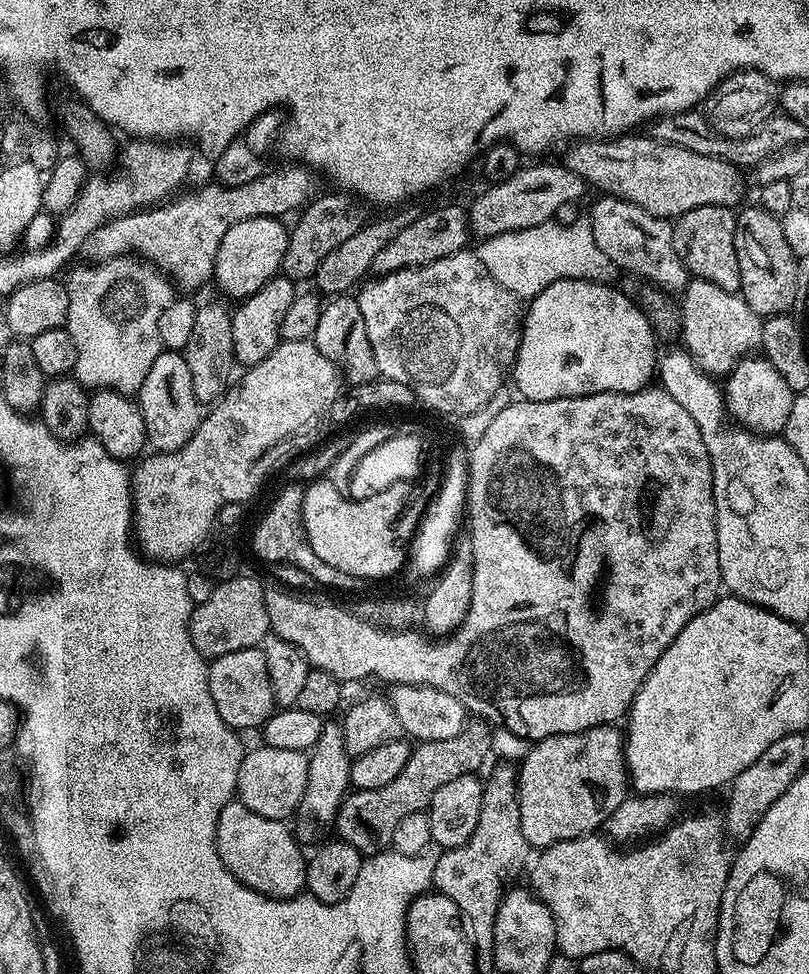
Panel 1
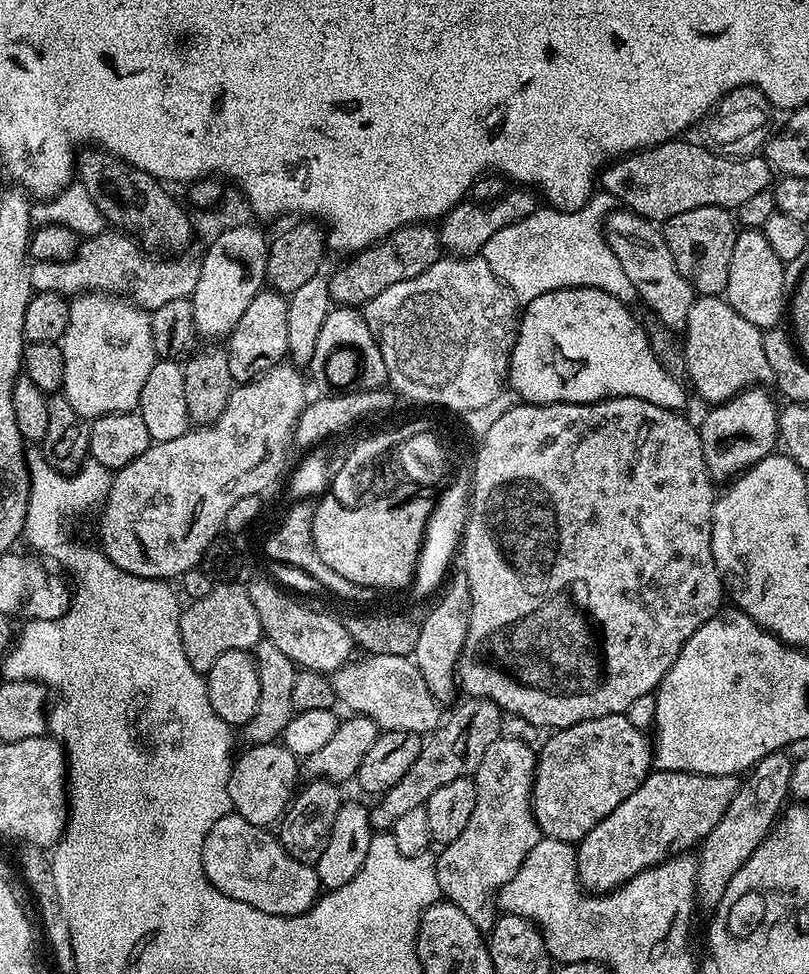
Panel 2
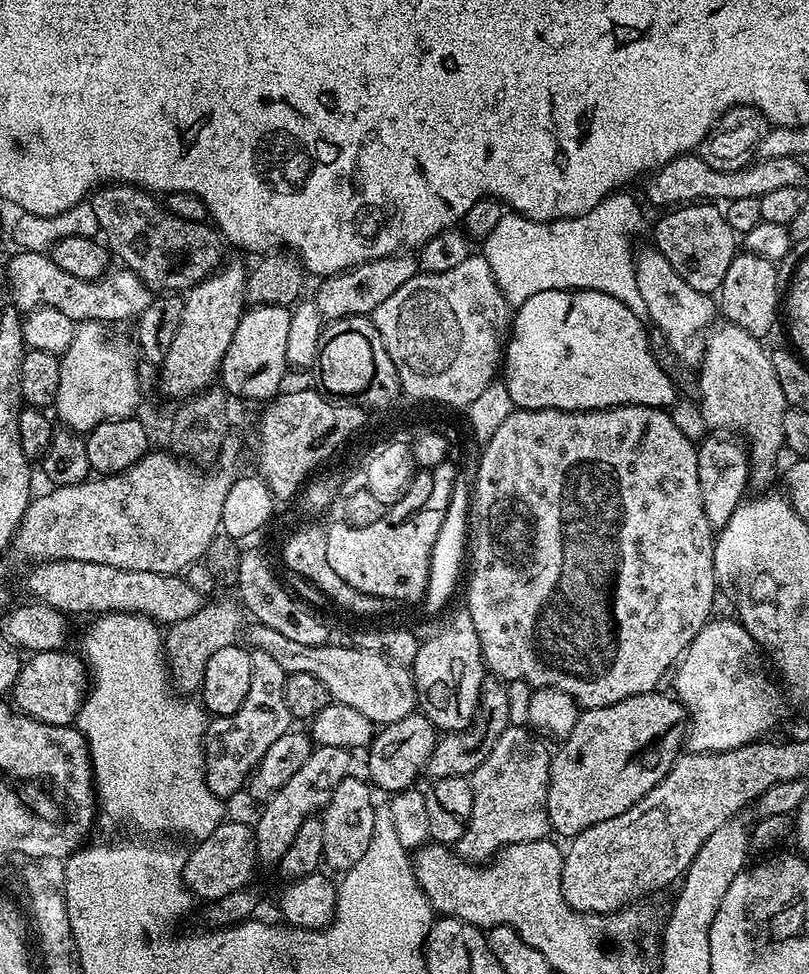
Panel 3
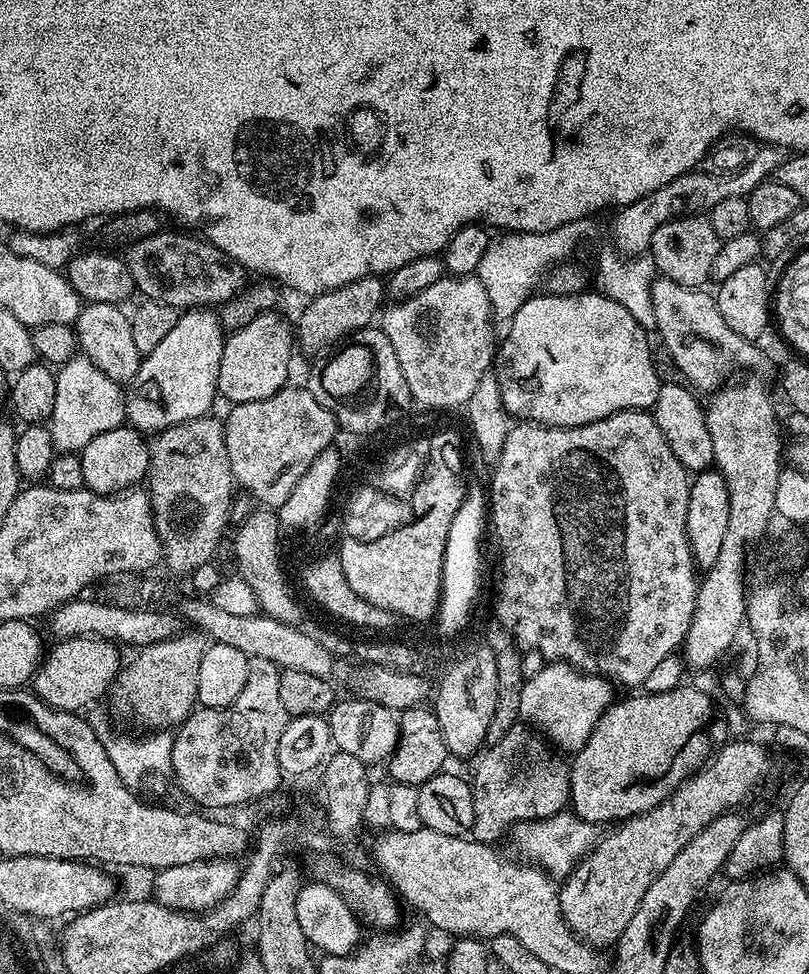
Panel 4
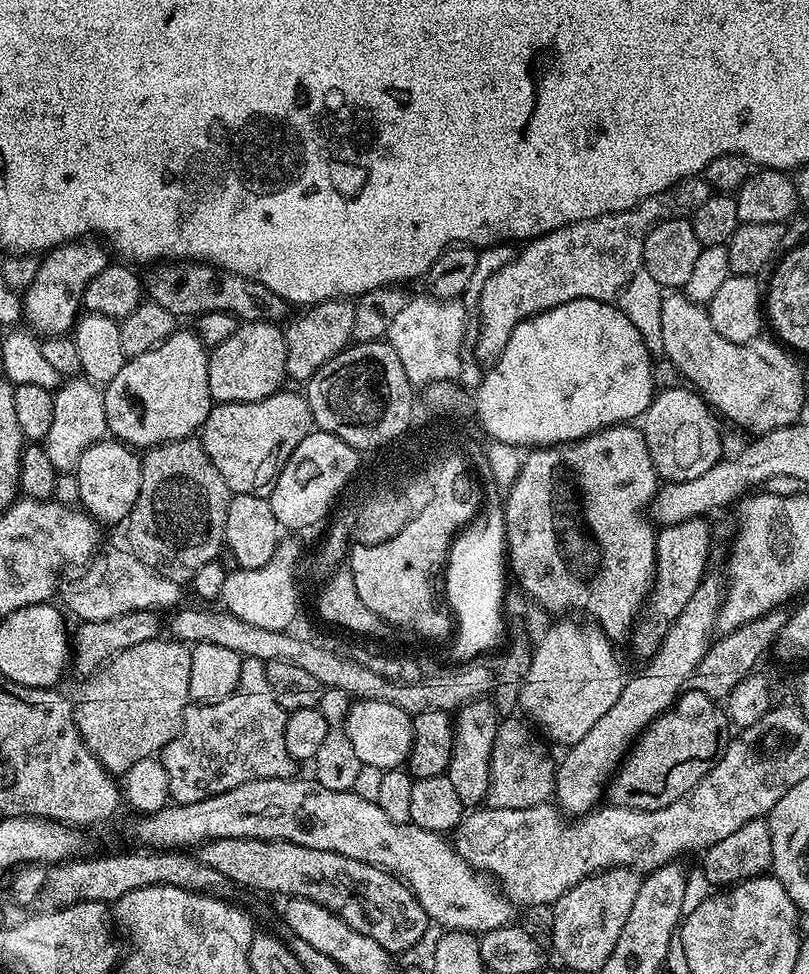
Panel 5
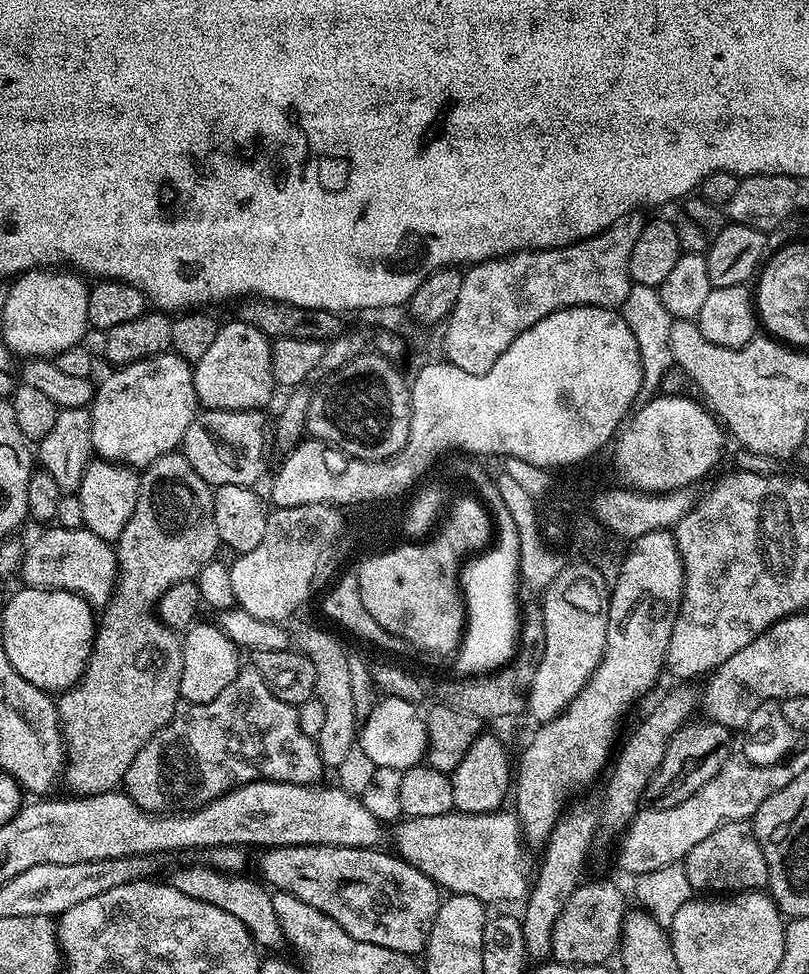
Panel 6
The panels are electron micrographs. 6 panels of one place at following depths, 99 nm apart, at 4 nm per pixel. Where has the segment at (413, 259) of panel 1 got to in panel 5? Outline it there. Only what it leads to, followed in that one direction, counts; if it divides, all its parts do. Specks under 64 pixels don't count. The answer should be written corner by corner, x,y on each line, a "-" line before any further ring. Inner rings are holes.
351,299
324,300
321,304
311,305
300,317
289,319
284,328
286,338
287,379
306,382
330,358
349,347
356,318
356,305

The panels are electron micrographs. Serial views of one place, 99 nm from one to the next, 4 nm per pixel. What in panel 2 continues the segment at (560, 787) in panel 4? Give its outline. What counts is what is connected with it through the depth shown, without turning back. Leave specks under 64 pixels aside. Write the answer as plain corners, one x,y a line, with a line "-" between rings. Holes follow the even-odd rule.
501,735
494,746
486,750
482,766
474,773
476,801
466,830
462,830
454,842
443,845
440,853
434,856
441,897
458,906
458,910
485,934
491,932
496,921
500,889
518,874
522,862
526,862
526,854
530,854
542,839
532,813
532,783
537,759
537,749

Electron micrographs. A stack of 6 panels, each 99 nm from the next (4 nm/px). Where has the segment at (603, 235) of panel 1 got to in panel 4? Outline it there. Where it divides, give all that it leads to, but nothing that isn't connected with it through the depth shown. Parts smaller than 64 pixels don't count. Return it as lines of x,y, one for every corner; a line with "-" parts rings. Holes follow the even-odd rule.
665,276
652,281
655,331
660,332
663,351
674,358
681,377
693,389
701,388
705,394
711,394
733,379
732,371
736,367
756,368
764,356
753,341
734,334
734,330
726,326
726,318
722,318
718,310
715,295
704,291
708,290
678,286
678,282

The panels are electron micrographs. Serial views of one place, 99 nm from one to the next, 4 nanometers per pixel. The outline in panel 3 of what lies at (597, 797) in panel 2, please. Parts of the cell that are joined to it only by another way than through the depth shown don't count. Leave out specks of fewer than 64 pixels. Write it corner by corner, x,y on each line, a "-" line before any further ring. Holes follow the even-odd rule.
663,691
643,692
601,708
581,711
574,730
563,737
560,749
555,749
548,783
548,822
553,833
561,832
565,838
577,836
582,830
606,818
618,818
622,810
630,810
634,802
642,799
672,768
676,757
686,744
686,713
675,695
663,696

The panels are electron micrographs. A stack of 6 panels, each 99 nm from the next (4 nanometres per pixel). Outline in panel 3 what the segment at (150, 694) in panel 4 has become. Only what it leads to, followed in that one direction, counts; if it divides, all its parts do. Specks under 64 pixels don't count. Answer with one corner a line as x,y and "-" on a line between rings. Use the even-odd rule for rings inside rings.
208,606
198,614
173,624
167,629
164,636
164,651
168,662
168,671
172,677
173,685
181,693
195,693
206,674
206,662
210,662
210,658
214,658
214,654
218,654
218,650
237,643
241,639
241,609
236,608
211,608

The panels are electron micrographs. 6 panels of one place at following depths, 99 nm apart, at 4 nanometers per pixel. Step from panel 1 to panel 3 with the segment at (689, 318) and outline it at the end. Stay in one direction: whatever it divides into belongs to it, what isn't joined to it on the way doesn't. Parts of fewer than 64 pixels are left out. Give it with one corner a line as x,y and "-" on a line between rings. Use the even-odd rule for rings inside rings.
727,322
721,325
721,328
713,327
708,333
708,339
704,341
704,358
698,365
700,377
698,405
709,429
731,430
743,437
752,465
751,487
764,490
771,485
768,483
776,476
776,455
784,448
784,419
790,405
786,402
786,394
782,394
778,374
774,374
769,349
767,347
764,349
760,345
763,344
761,337
742,330
742,326
734,326

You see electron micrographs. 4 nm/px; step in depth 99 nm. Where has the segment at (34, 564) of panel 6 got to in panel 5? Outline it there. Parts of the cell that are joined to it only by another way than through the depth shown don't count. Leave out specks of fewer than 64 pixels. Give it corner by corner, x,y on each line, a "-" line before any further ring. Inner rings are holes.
112,548
109,552
101,551
93,556
87,567
77,571
80,573
68,585
63,585
63,607
69,613
72,611
77,616
77,621
102,622
106,618
118,618
118,614
130,614
147,608
175,610
181,607
183,600
180,599
184,592
178,581
155,572
155,567
142,562
131,550
121,548

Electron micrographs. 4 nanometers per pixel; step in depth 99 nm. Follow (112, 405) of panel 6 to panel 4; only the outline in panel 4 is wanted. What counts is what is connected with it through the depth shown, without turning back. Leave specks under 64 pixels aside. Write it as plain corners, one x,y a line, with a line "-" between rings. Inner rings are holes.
188,310
181,314
174,330
170,330
170,334
166,334
166,338
162,338
154,350
147,352
140,361
137,373
123,389
125,421
141,434
155,434
164,432
170,426
209,415
213,411
212,403
218,400
216,379
225,339
226,333
220,327
220,317
215,311

